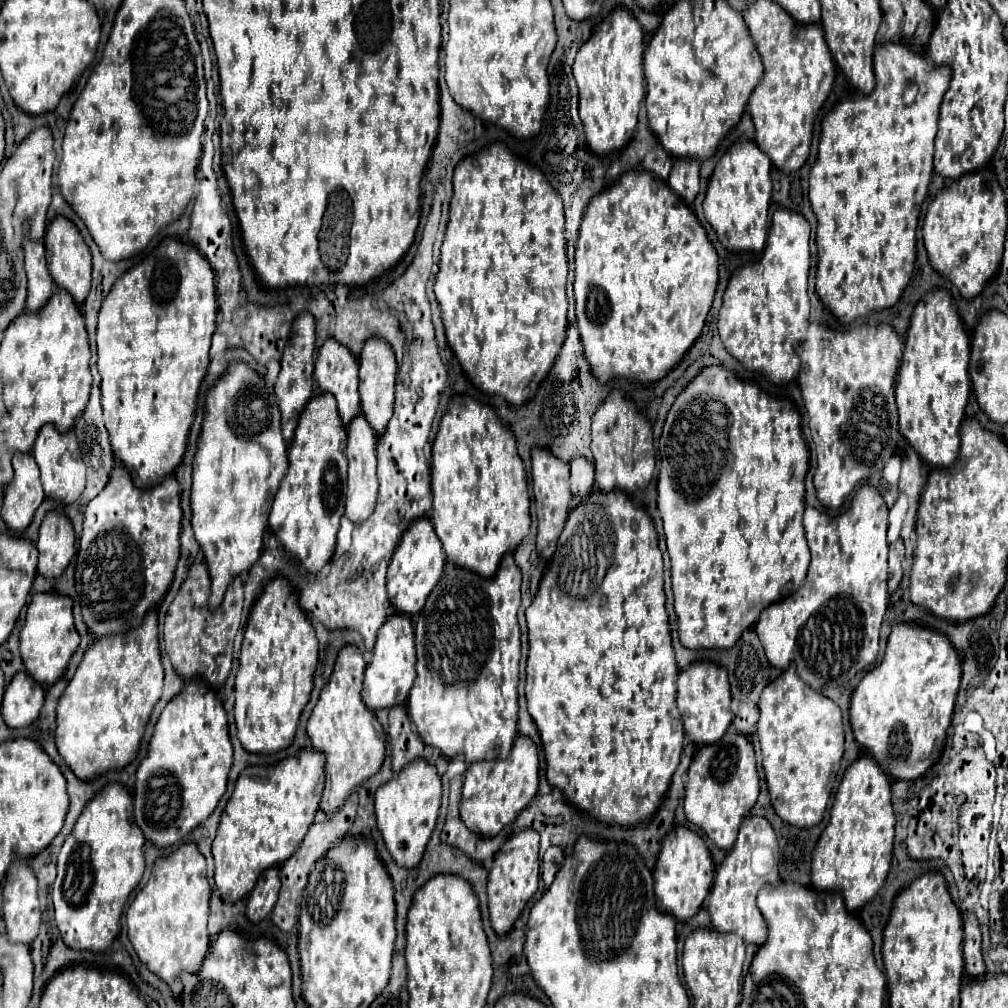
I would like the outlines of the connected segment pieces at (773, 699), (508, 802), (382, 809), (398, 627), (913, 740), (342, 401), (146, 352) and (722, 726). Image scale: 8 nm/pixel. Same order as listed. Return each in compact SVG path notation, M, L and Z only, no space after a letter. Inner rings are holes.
M790 668L762 690L758 710L760 720L756 724L756 734L762 748L762 766L766 772L766 784L772 806L782 820L800 828L810 828L818 824L824 816L830 798L830 774L840 764L840 758L844 754L844 730L840 708L824 694L814 692L810 686L806 686L798 678L796 670Z
M518 734L508 758L500 762L478 760L472 762L464 774L460 816L470 830L482 836L496 836L506 824L510 824L522 808L526 808L538 790L538 752L536 744Z
M420 758L418 762L410 762L406 770L400 770L398 776L394 776L390 782L382 784L376 790L378 828L398 866L414 868L422 860L424 848L438 820L440 796L442 796L442 782L436 772L436 766Z
M394 614L386 620L386 626L378 630L378 640L372 652L372 660L364 672L362 698L368 708L390 708L406 702L412 682L416 678L416 648L414 648L414 628L410 618L404 614Z
M900 622L892 628L884 662L860 680L850 698L850 724L854 738L882 766L882 770L886 770L888 776L894 780L916 780L940 758L954 712L960 676L962 668L958 652L950 646L950 640L944 634L910 622Z
M328 338L316 356L314 376L322 392L334 394L338 402L338 412L348 426L348 422L360 412L358 394L358 362L346 346L338 346L334 338Z
M168 238L164 240L156 252L146 258L142 264L138 264L136 268L128 270L124 276L120 276L116 280L116 284L112 286L108 298L102 302L102 308L98 312L98 372L102 376L102 410L104 410L104 422L106 422L106 430L110 434L110 444L114 450L114 456L124 464L124 468L128 470L132 482L138 488L154 488L158 486L170 472L174 472L174 468L182 462L182 456L186 452L186 440L188 440L188 432L194 420L194 410L196 410L196 396L200 390L200 384L206 376L206 368L210 364L208 352L210 352L210 338L216 330L214 326L214 318L218 312L218 304L216 304L216 286L214 286L214 270L210 270L210 264L206 262L206 258L202 258L202 254L198 252L196 246L188 246L178 238Z
M692 662L678 674L678 710L684 720L684 730L694 744L714 744L722 738L732 722L728 670L714 662Z

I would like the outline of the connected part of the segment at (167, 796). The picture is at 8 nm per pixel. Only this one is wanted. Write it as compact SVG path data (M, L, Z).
M186 682L182 692L174 696L162 710L148 744L148 754L136 772L134 820L138 828L156 846L172 846L180 842L194 826L202 824L218 806L222 794L226 792L230 766L232 742L228 736L228 718L222 700L204 682Z

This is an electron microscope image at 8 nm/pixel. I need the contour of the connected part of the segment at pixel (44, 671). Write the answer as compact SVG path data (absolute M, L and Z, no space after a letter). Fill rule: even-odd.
M44 592L44 594L34 594L32 602L26 612L26 622L20 632L20 652L26 670L32 674L32 678L40 684L54 684L66 670L66 664L74 650L80 644L80 636L74 626L74 616L72 616L72 598L54 594L54 592Z

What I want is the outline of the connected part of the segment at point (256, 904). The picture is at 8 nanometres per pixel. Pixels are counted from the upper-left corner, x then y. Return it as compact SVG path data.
M266 868L258 878L254 890L250 892L250 898L246 904L246 916L252 922L260 922L262 918L266 918L276 904L278 890L280 890L278 868Z

